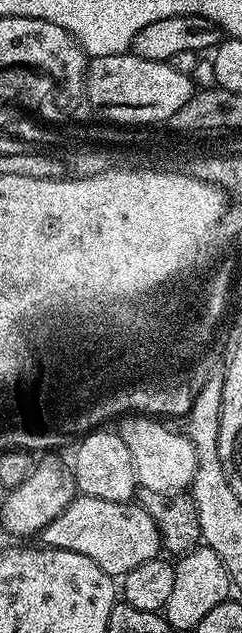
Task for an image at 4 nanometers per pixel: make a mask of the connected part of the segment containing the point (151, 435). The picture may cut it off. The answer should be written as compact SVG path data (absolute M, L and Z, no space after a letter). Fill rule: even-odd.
M128 414L118 421L117 431L121 442L129 446L129 454L133 454L135 479L140 489L183 494L194 482L195 472L199 469L199 459L190 435L183 433L182 436L163 424L166 423L162 419L149 415Z

